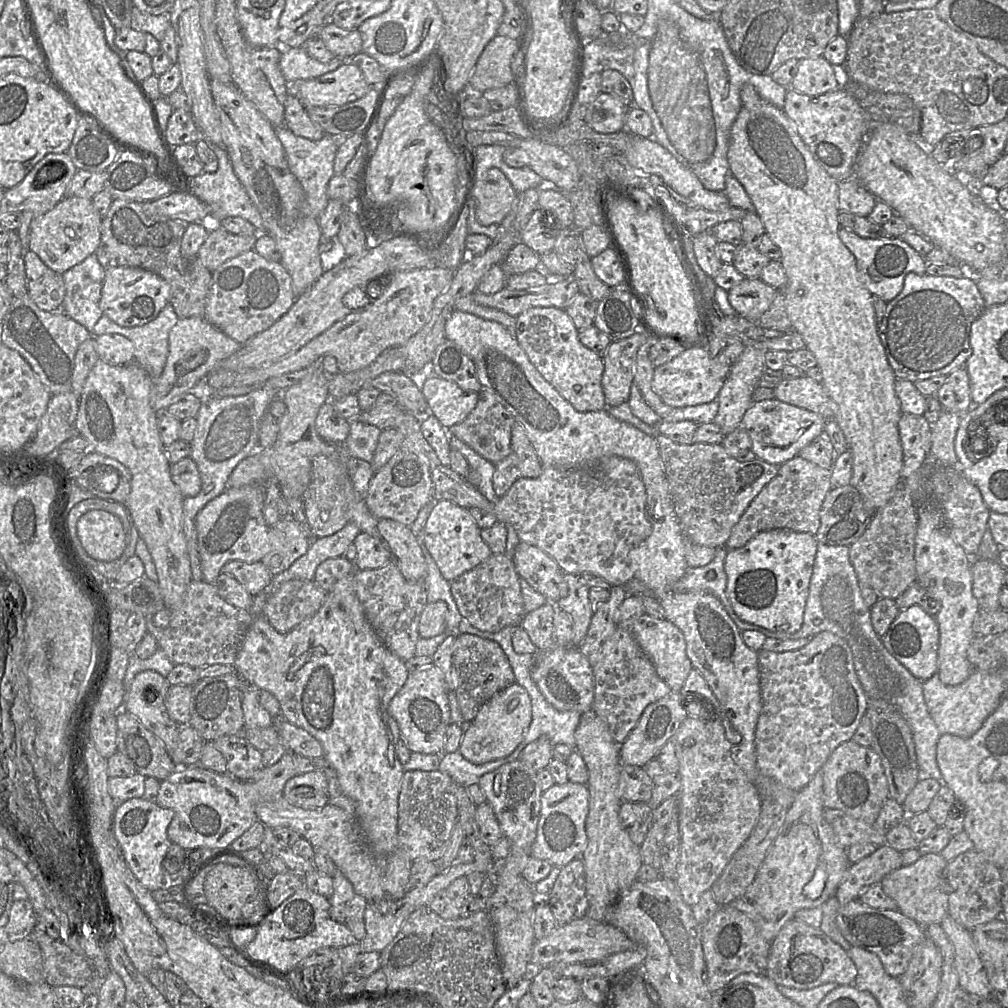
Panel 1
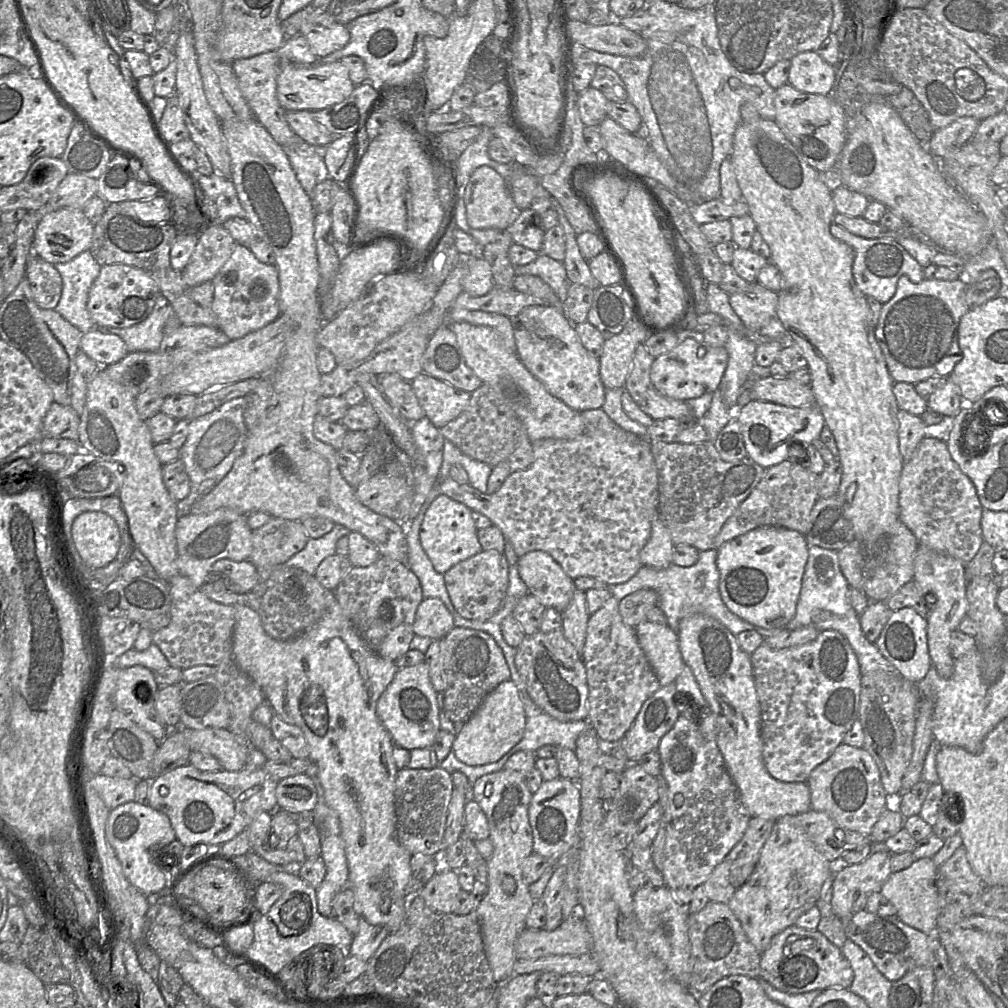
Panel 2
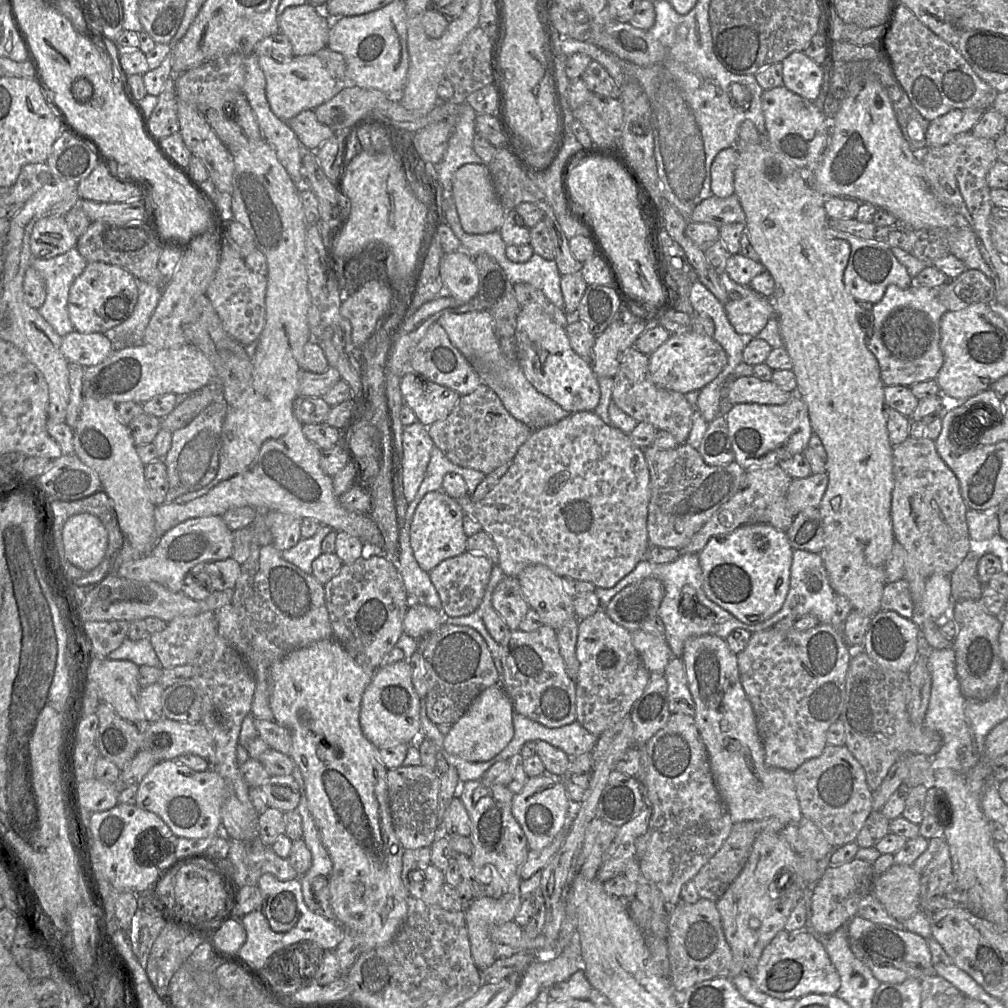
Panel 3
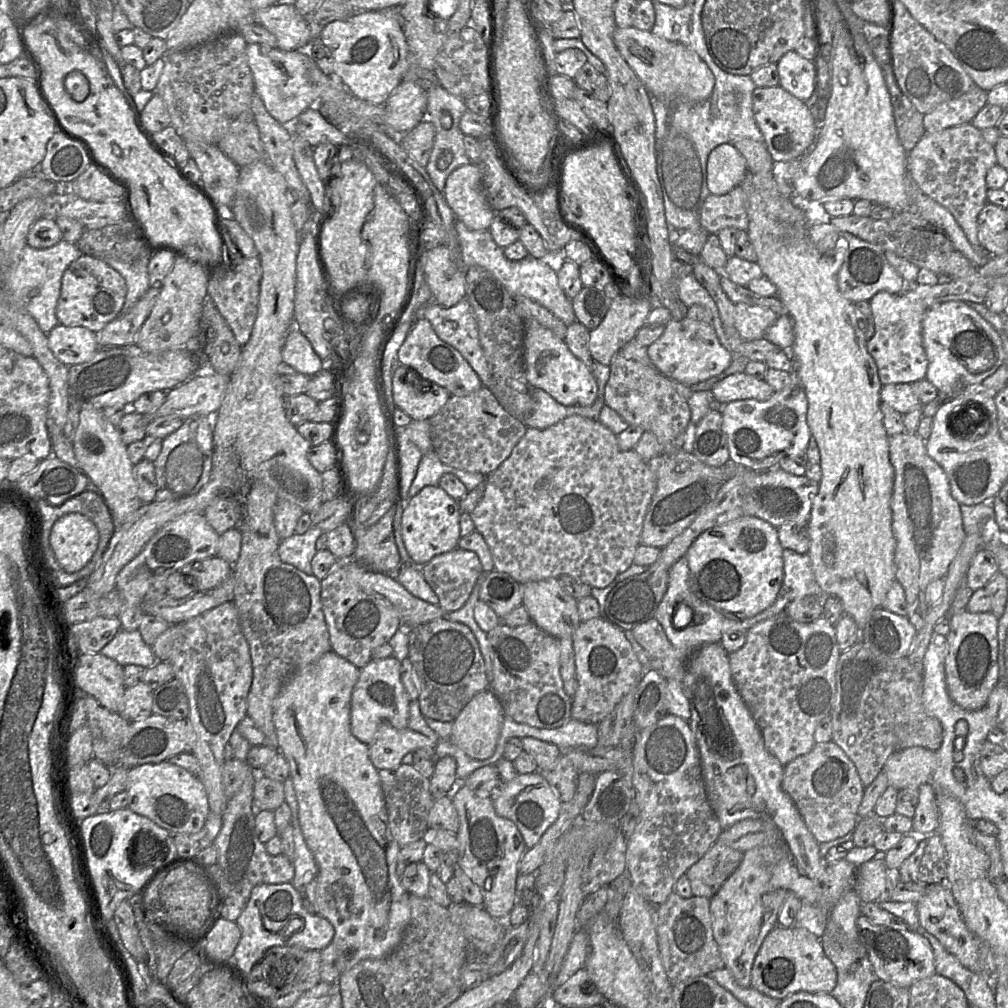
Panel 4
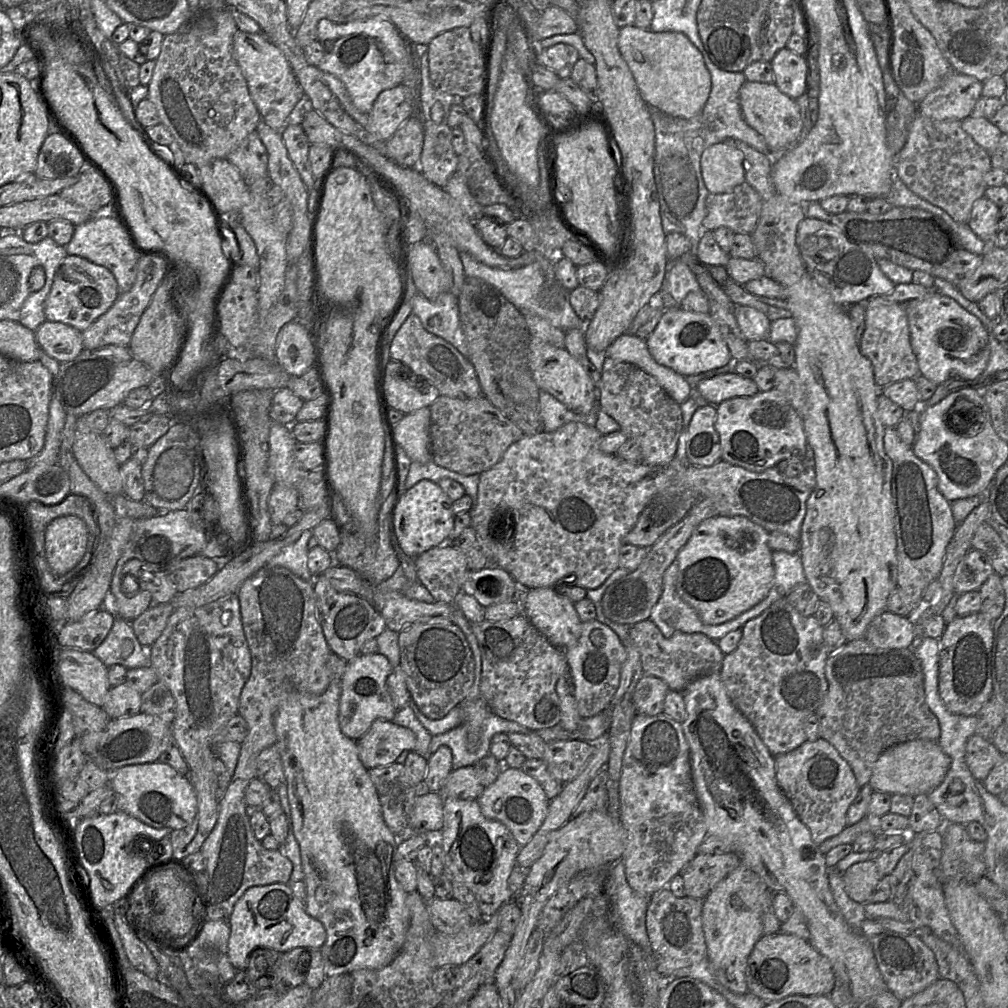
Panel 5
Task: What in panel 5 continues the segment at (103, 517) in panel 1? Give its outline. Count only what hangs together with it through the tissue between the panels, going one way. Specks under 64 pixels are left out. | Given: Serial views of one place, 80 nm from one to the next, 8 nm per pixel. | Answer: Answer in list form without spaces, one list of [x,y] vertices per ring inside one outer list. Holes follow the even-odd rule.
[[[75,515],[52,520],[45,530],[45,557],[55,574],[64,575],[83,559],[89,540],[85,522]]]

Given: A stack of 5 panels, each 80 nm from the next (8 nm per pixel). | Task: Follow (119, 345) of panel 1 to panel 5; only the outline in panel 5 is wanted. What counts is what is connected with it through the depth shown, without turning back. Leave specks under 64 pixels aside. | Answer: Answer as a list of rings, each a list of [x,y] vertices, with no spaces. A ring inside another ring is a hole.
[[[44,321],[35,331],[39,347],[59,363],[75,359],[83,350],[82,332],[55,321]]]

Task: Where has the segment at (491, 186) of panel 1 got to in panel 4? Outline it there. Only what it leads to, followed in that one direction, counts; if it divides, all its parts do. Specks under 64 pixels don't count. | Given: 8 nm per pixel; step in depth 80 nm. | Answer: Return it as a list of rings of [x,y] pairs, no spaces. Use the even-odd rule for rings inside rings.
[[[467,164],[455,169],[442,192],[456,218],[471,231],[488,230],[495,211],[485,196],[481,171]]]

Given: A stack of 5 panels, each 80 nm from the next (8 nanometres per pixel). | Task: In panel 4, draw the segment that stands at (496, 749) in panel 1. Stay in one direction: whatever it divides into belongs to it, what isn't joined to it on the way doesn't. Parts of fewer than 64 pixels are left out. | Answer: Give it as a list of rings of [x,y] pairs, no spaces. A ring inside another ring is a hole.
[[[490,689],[484,690],[477,693],[459,713],[453,722],[449,739],[469,757],[477,760],[487,759],[495,752],[505,717],[496,695]]]

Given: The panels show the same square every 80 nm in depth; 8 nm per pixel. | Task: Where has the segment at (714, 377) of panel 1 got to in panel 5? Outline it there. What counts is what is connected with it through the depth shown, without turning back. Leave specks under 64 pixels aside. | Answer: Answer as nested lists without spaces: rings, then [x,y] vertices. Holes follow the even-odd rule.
[[[681,306],[663,310],[656,328],[646,339],[646,344],[657,363],[673,369],[682,376],[721,368],[732,360],[719,326],[711,314],[687,311]]]

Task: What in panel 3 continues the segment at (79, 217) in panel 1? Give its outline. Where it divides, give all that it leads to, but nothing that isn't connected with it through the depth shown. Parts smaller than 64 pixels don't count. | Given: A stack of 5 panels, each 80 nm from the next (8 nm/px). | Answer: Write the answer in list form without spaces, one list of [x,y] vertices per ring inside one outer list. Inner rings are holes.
[[[47,216],[35,223],[30,250],[33,257],[49,259],[76,247],[77,240],[64,216]]]

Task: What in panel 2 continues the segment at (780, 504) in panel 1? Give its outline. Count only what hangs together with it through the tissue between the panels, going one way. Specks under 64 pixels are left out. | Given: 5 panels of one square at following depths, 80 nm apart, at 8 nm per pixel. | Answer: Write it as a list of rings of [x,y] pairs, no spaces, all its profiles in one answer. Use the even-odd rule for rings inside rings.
[[[788,460],[766,468],[757,486],[724,523],[714,539],[714,549],[718,549],[724,542],[764,526],[790,529],[804,535],[810,530],[810,514],[819,499],[819,475]]]

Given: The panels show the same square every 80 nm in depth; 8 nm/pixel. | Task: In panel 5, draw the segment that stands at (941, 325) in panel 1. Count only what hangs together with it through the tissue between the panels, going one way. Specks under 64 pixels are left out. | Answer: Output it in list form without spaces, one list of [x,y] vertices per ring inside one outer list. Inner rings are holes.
[[[887,303],[866,305],[865,329],[859,342],[860,353],[870,360],[874,380],[879,388],[919,375],[916,356],[912,350],[906,304]]]

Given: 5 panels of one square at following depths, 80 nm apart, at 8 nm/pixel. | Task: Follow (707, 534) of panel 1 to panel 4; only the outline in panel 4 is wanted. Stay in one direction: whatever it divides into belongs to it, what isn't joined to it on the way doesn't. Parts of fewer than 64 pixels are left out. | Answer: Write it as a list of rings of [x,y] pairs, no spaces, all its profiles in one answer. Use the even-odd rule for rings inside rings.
[[[683,449],[653,457],[648,461],[648,465],[656,475],[657,486],[644,518],[640,544],[659,549],[688,528],[713,503],[723,484],[736,473],[753,471],[731,460],[718,467],[708,466],[692,452]]]

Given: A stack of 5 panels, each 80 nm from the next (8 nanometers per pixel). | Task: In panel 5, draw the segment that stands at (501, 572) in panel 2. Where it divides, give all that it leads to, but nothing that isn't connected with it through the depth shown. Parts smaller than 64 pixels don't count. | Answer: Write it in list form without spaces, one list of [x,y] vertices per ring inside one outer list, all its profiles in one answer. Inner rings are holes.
[[[436,546],[414,558],[418,581],[420,581],[435,598],[436,602],[454,605],[456,596],[462,592],[464,574],[468,571],[466,556],[451,546]]]

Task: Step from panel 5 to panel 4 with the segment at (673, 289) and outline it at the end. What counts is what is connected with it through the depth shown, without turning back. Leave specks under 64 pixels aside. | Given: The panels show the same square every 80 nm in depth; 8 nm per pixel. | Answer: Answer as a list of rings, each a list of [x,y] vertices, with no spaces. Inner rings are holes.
[[[693,273],[686,275],[679,281],[678,295],[687,307],[699,304],[710,311],[712,315],[712,325],[717,337],[721,344],[730,351],[730,344],[724,331],[718,307],[708,291],[698,282]]]

